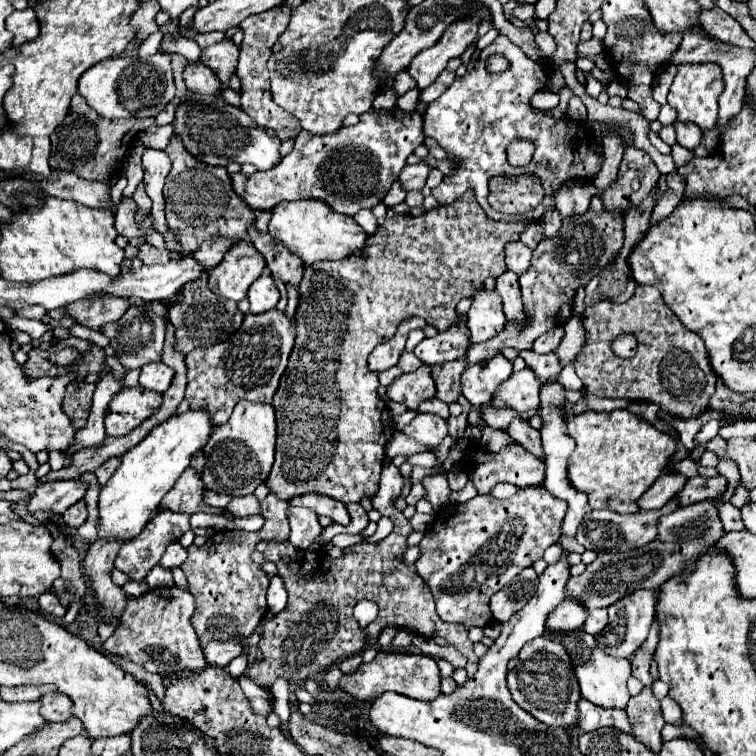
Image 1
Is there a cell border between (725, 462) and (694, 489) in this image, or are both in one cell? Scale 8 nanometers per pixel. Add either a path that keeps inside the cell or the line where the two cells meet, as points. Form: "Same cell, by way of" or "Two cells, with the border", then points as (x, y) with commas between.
Two cells, with the border (720, 475), (725, 476), (725, 478), (727, 478), (728, 480), (727, 491), (720, 497), (720, 499)

